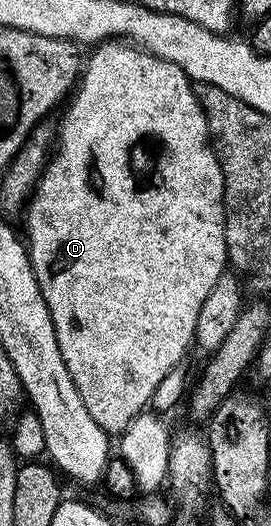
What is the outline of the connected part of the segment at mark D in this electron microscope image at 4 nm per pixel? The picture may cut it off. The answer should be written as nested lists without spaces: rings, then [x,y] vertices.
[[[108,39],[96,44],[92,49],[95,50],[92,51],[91,58],[88,61],[86,58],[85,64],[81,69],[81,76],[77,82],[77,88],[70,98],[70,101],[72,100],[71,106],[68,107],[67,114],[64,115],[59,129],[57,125],[57,148],[54,150],[53,156],[48,160],[47,164],[44,165],[43,173],[40,175],[38,181],[35,182],[34,190],[25,206],[25,218],[27,217],[25,244],[27,254],[31,257],[31,266],[35,272],[35,278],[41,287],[41,295],[45,299],[45,303],[49,307],[49,315],[53,319],[53,327],[57,335],[57,347],[61,347],[61,359],[65,359],[65,367],[69,367],[69,375],[73,379],[77,391],[81,391],[81,399],[89,410],[89,415],[93,415],[97,427],[101,427],[109,435],[121,435],[127,430],[129,423],[133,421],[135,416],[144,412],[151,405],[151,396],[157,391],[157,383],[161,383],[161,379],[165,379],[165,375],[169,375],[169,371],[180,368],[184,364],[182,362],[183,356],[186,355],[187,348],[192,348],[195,340],[197,315],[201,315],[201,303],[205,303],[205,298],[209,295],[209,291],[213,291],[213,283],[217,283],[219,276],[228,268],[226,241],[223,234],[223,176],[221,175],[221,167],[219,166],[217,155],[214,149],[211,148],[211,138],[207,136],[207,120],[203,114],[202,107],[199,105],[199,100],[195,98],[193,82],[191,78],[185,75],[185,71],[181,71],[181,67],[177,67],[160,57],[154,57],[146,49],[136,47],[134,44],[128,43],[123,39]]]

